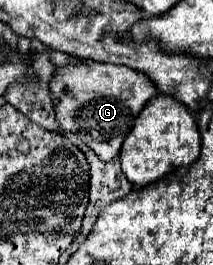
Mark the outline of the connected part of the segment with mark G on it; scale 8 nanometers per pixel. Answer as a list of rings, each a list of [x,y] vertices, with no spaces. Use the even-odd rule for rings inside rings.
[[[96,61],[66,65],[56,69],[50,79],[50,97],[60,129],[84,137],[86,145],[102,161],[112,161],[120,153],[134,119],[156,93],[154,83],[144,73]]]

